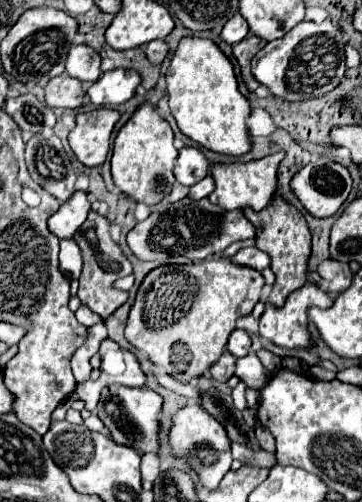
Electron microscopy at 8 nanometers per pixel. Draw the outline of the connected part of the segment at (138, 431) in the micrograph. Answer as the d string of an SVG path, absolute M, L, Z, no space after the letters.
M109 385L101 391L97 405L97 415L109 427L111 439L121 445L131 445L137 453L157 453L157 433L159 433L159 411L163 399L151 389L129 389L123 385Z

